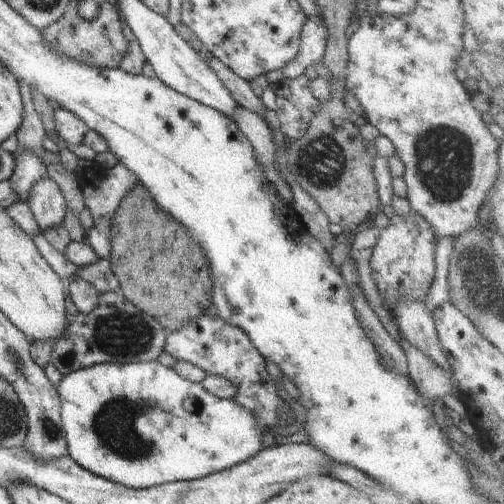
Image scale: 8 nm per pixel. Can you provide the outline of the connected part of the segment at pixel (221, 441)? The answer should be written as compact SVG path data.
M137 362L137 363L100 363L86 368L78 368L63 375L60 384L57 386L58 396L60 397L60 414L62 420L63 435L66 438L68 446L68 454L74 459L74 462L92 472L100 478L104 477L110 482L116 482L126 488L134 490L144 490L152 488L152 486L160 486L160 484L172 484L172 482L184 482L189 480L198 480L208 475L220 472L231 466L246 462L252 458L254 454L260 452L262 446L262 438L264 438L265 430L260 428L258 418L244 410L242 406L238 406L234 399L216 398L214 394L210 394L208 390L204 390L201 383L194 384L180 378L179 374L174 372L173 368L167 368L160 362Z

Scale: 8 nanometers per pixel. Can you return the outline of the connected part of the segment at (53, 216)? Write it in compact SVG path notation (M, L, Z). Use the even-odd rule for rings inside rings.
M52 178L36 182L27 202L40 230L56 228L63 224L67 210L62 190Z

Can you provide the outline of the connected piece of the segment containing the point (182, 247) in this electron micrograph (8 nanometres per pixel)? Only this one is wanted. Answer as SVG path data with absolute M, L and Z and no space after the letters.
M136 182L132 190L122 198L118 210L112 216L111 253L107 257L112 271L120 282L120 293L124 298L138 310L158 320L168 332L180 330L200 314L206 313L212 304L212 284L210 284L212 278L208 276L208 264L200 254L200 250L196 248L196 244L188 238L188 234L184 234L186 230L176 220L174 222L172 220L174 218L154 202L150 192L140 182Z

